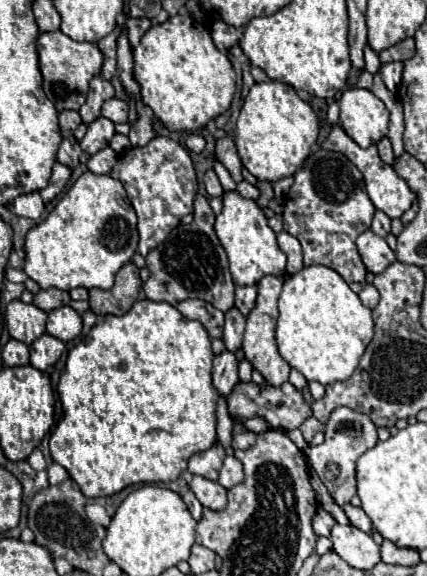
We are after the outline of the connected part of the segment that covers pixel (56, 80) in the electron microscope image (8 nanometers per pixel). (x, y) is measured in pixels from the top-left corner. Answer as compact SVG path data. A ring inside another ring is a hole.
M61 31L53 33L39 33L37 41L37 53L39 53L39 69L43 75L43 91L51 99L57 111L65 109L79 109L85 103L89 81L91 77L101 73L103 55L95 43L79 43L63 35Z

